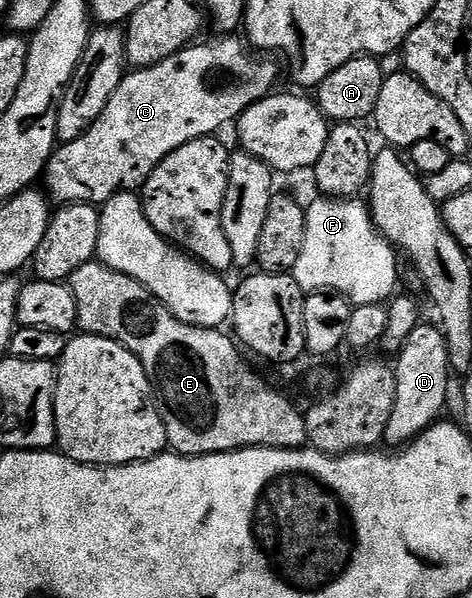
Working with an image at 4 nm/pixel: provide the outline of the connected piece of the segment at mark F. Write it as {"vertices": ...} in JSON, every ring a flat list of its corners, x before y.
{"vertices":[[317,198,306,207,305,217,307,238,303,238,303,254,299,254,291,275,306,293,324,290,358,305,385,304,398,291,398,253,377,231,372,212,360,199]]}

